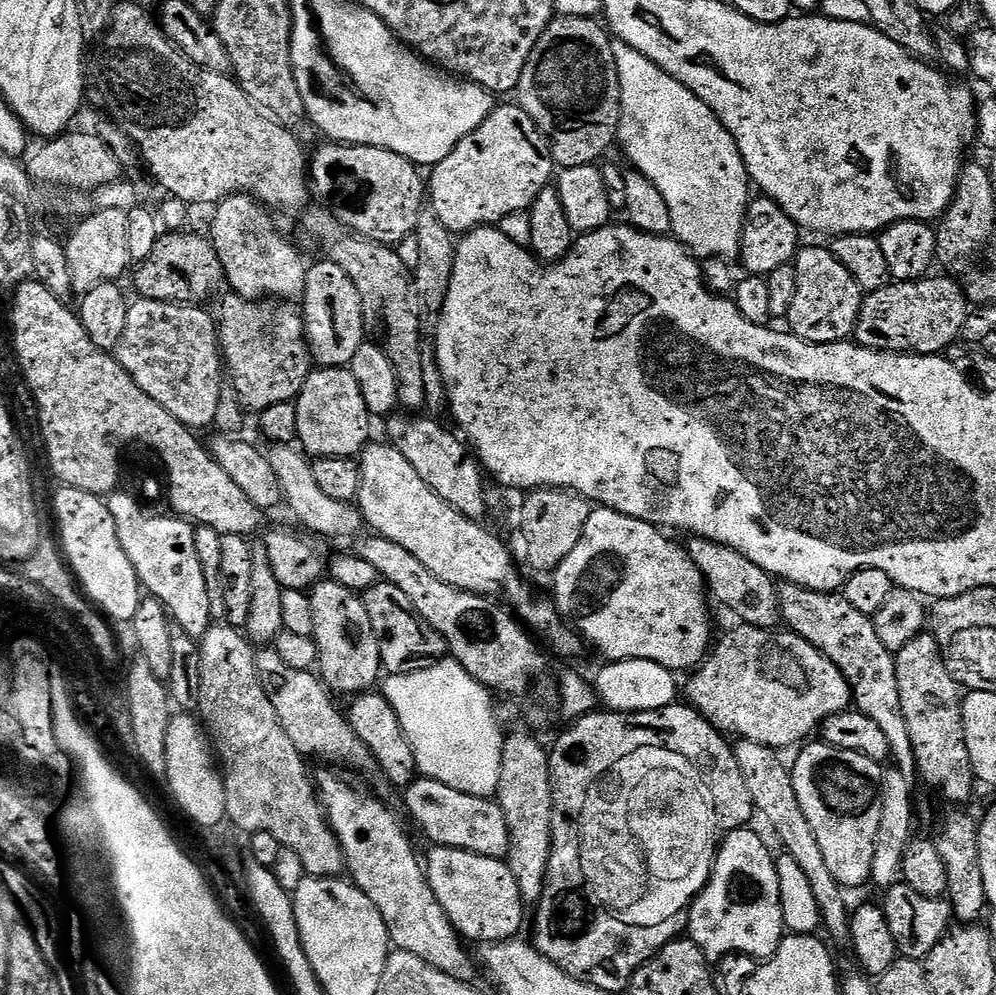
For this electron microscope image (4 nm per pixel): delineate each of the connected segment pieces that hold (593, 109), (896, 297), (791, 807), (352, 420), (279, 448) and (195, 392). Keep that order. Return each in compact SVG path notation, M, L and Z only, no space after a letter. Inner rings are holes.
M557 15L549 22L542 38L538 38L522 70L520 83L514 89L515 99L544 133L552 149L553 161L563 169L596 164L599 156L612 142L614 144L620 130L620 79L616 73L612 48L603 32L606 32L606 28L599 19Z
M940 276L937 280L923 278L909 283L888 282L884 288L867 293L860 306L860 316L856 319L854 340L861 348L887 350L893 354L919 354L934 356L943 353L964 331L964 323L970 305L964 301L960 288L952 280Z
M739 739L733 745L733 752L735 754L736 761L739 764L739 769L742 770L743 777L746 778L747 789L751 792L751 798L755 811L760 813L770 822L772 822L785 836L784 842L787 846L785 848L787 853L794 858L798 866L802 868L802 872L806 875L807 882L810 884L810 888L814 893L814 900L818 904L820 919L823 931L826 930L828 936L827 939L831 943L842 944L845 941L848 942L851 939L851 915L850 910L846 906L846 900L844 898L845 893L840 885L834 879L827 867L826 858L822 854L820 845L818 844L817 836L813 832L813 827L810 826L810 822L806 820L806 816L802 813L801 804L798 802L797 792L793 788L792 775L787 763L784 764L771 749L761 747L759 744L753 743L748 739Z
M317 367L306 378L300 395L294 400L296 409L296 435L303 451L312 458L325 456L355 457L369 443L368 431L374 423L362 398L362 386L354 378L351 367Z
M273 443L271 447L272 449L267 449L266 452L268 462L280 481L280 491L283 499L286 504L288 500L293 514L310 531L317 532L320 536L329 536L332 540L340 540L343 536L353 535L352 537L355 537L360 532L358 531L359 528L362 528L362 517L357 505L355 503L338 502L334 498L329 498L326 494L322 494L318 482L314 482L314 474L303 451L297 450L295 452L292 446L288 444Z
M133 299L128 305L125 334L118 347L118 359L125 372L132 375L132 380L154 402L160 404L185 427L211 429L218 414L222 385L222 359L217 321L204 308L196 308L195 303L174 304L166 300Z

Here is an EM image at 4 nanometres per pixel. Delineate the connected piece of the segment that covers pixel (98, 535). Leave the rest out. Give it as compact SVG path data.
M64 486L59 490L61 492L56 496L56 520L60 523L58 544L64 560L70 565L75 579L82 585L87 599L105 617L130 622L134 614L138 614L142 585L134 566L119 544L115 522L107 503L101 497L84 492L81 488Z

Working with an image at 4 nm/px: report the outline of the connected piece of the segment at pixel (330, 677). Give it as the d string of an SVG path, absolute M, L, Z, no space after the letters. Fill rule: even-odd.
M324 578L312 586L309 593L311 604L312 637L318 648L318 670L325 685L334 692L338 691L349 696L365 693L371 686L380 671L380 644L372 632L372 624L363 599L351 588L331 578Z

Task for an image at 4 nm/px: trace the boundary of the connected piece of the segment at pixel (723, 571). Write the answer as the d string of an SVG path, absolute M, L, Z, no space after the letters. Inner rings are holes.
M703 538L689 539L689 544L686 544L686 551L692 561L695 562L696 568L701 574L701 577L706 585L707 591L712 592L737 616L737 621L752 624L754 627L771 629L772 623L777 623L780 620L780 598L778 595L778 584L773 577L769 576L767 572L763 572L754 562L744 564L740 557L743 556L741 552L737 556L732 556L735 551L732 548L725 548L723 544L718 544L714 540L706 540Z

